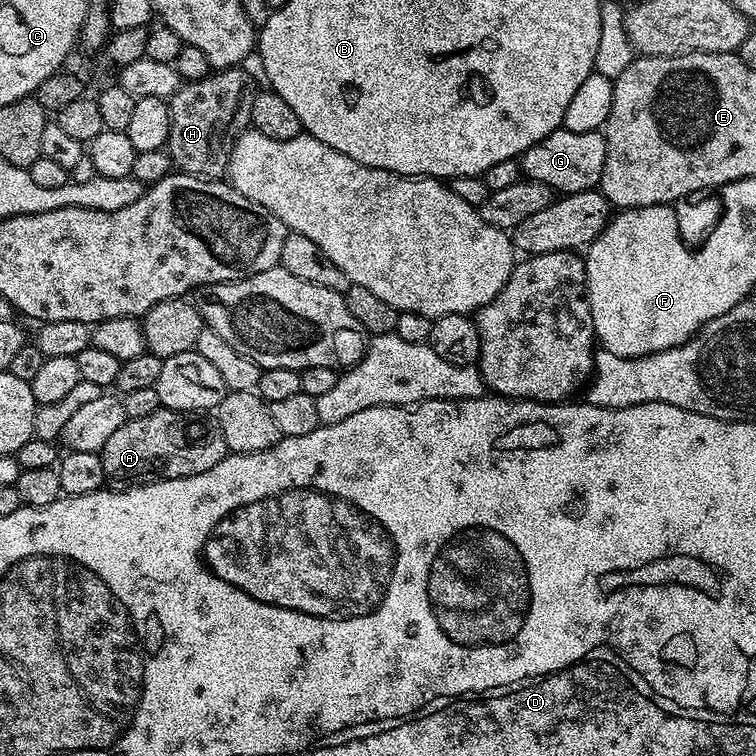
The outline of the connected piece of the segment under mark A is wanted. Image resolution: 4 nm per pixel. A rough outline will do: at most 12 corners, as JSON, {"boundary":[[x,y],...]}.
{"boundary":[[161,407],[99,453],[112,490],[202,474],[229,455],[211,419]]}

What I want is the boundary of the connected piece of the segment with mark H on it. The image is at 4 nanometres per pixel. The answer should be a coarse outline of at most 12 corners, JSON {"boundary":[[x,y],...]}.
{"boundary":[[243,66],[169,96],[173,165],[218,180],[249,131],[258,85]]}

